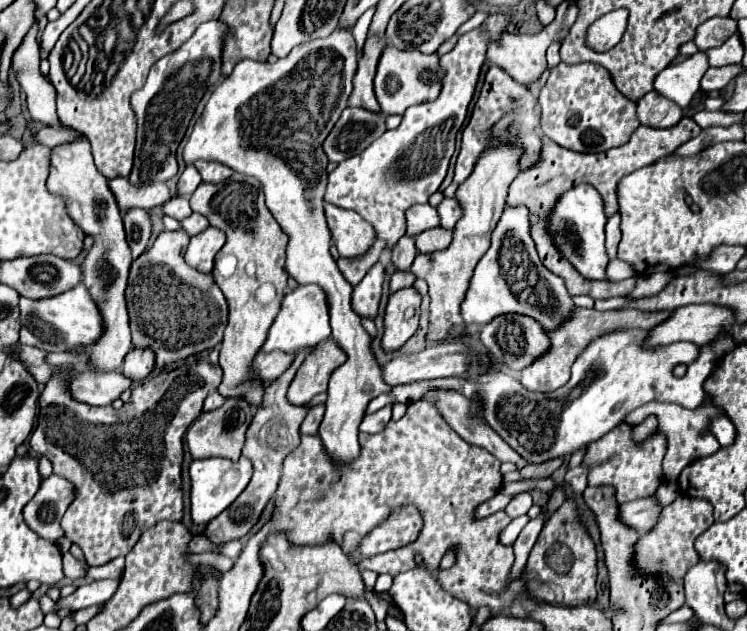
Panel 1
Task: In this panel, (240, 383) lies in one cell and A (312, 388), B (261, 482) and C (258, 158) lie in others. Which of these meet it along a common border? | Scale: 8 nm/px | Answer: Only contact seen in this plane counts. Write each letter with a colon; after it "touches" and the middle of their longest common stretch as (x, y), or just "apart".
A: apart
B: touches (261, 397)
C: touches (272, 215)

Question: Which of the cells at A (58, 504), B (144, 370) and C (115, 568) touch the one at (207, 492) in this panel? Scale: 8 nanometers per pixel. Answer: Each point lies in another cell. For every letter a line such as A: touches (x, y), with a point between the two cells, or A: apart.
A: apart
B: apart
C: apart

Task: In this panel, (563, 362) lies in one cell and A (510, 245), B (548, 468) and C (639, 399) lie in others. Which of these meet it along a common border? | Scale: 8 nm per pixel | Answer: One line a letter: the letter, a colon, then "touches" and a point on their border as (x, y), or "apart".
A: touches (562, 320)
B: apart
C: touches (576, 359)

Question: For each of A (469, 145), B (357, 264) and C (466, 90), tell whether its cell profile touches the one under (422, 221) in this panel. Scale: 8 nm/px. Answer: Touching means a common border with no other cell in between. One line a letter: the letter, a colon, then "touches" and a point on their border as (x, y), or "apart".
A: apart
B: apart
C: touches (405, 214)

